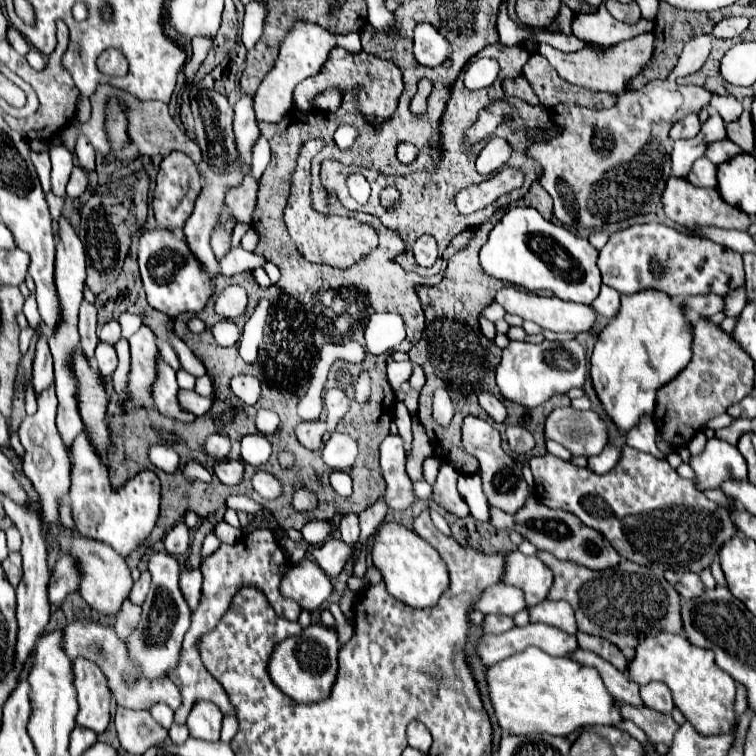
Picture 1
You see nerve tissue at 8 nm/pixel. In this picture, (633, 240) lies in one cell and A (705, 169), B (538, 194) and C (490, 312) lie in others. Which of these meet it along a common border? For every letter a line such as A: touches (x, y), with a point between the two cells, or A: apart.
A: apart
B: apart
C: apart

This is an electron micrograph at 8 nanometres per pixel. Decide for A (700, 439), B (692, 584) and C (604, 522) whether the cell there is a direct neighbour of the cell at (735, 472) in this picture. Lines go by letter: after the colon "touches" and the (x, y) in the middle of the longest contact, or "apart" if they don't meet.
A: touches (702, 451)
B: apart
C: touches (696, 487)

